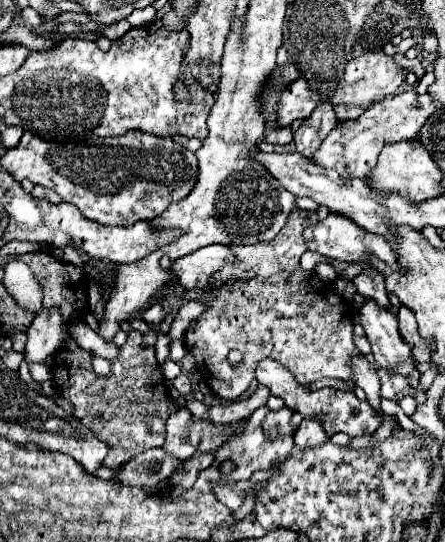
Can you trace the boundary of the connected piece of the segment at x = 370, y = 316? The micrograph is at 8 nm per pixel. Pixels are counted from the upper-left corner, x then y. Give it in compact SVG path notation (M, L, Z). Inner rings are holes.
M365 299L365 303L359 307L359 323L373 345L377 365L395 367L409 379L411 387L415 387L419 383L419 373L415 369L415 361L411 359L411 347L403 343L397 331L397 317L391 311L379 307L375 301Z

